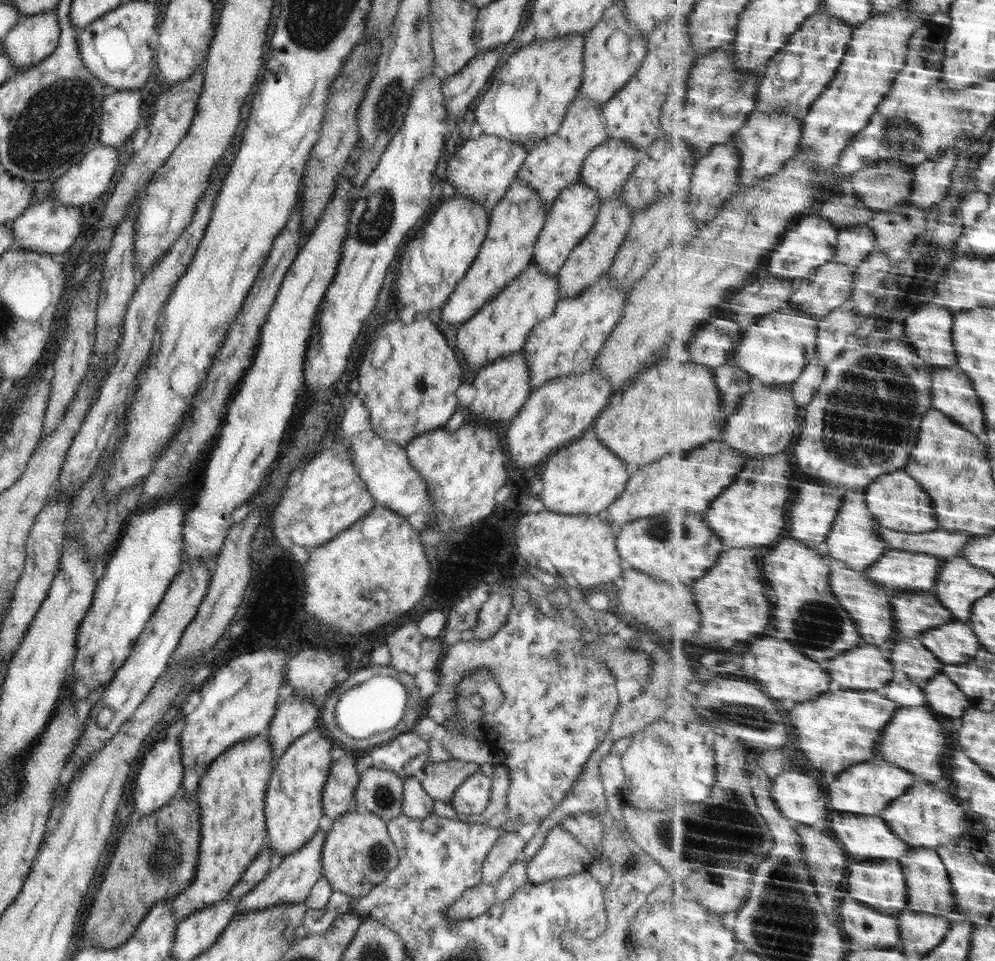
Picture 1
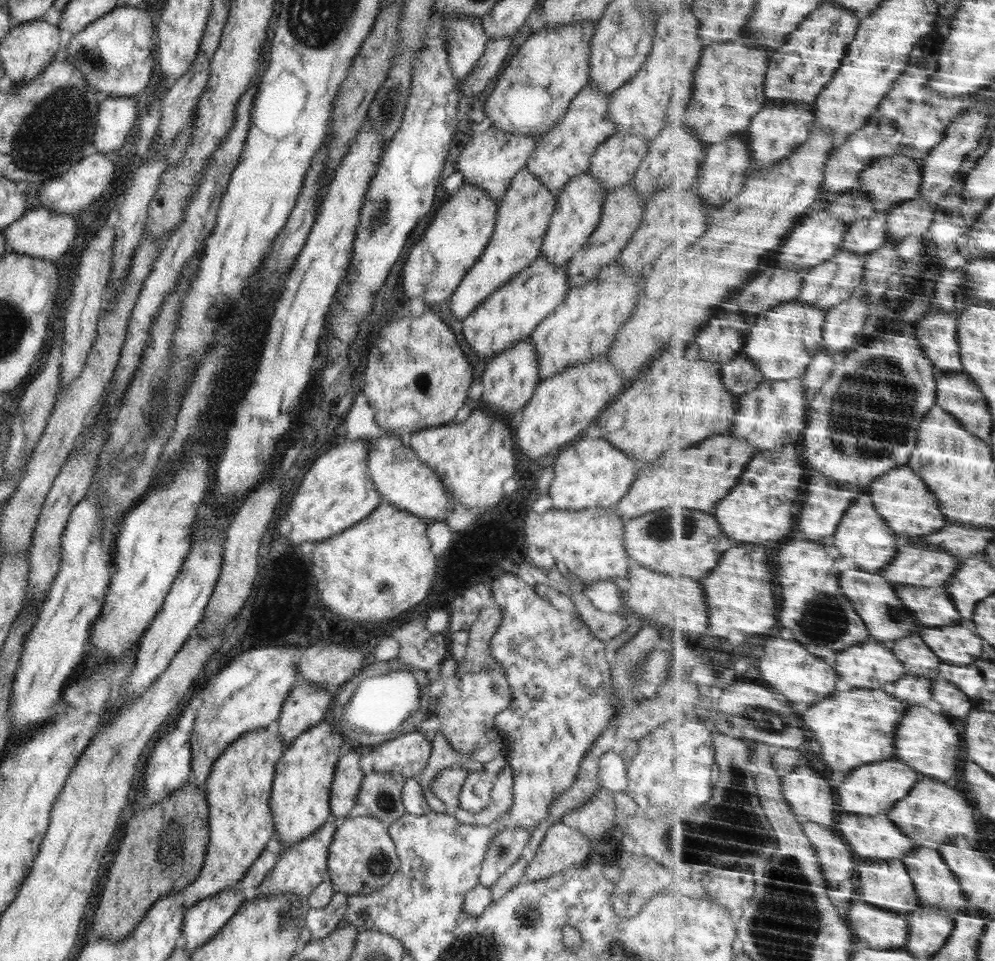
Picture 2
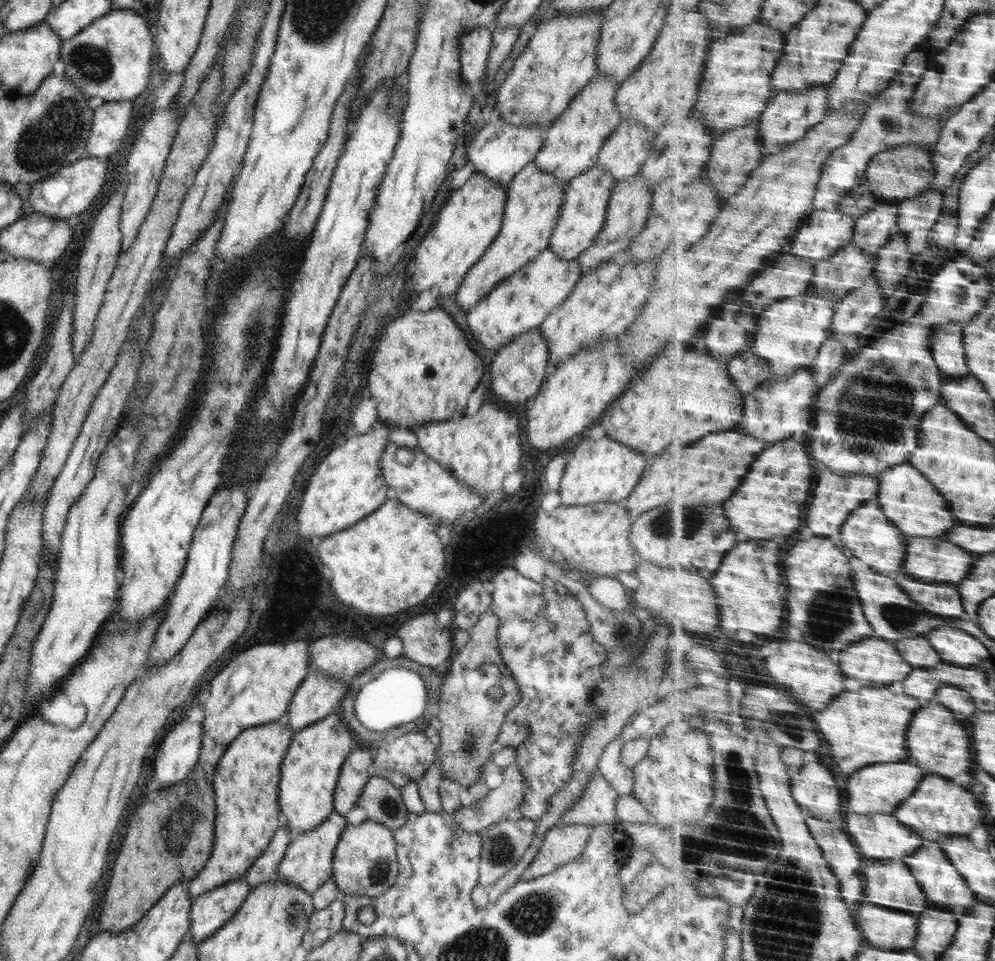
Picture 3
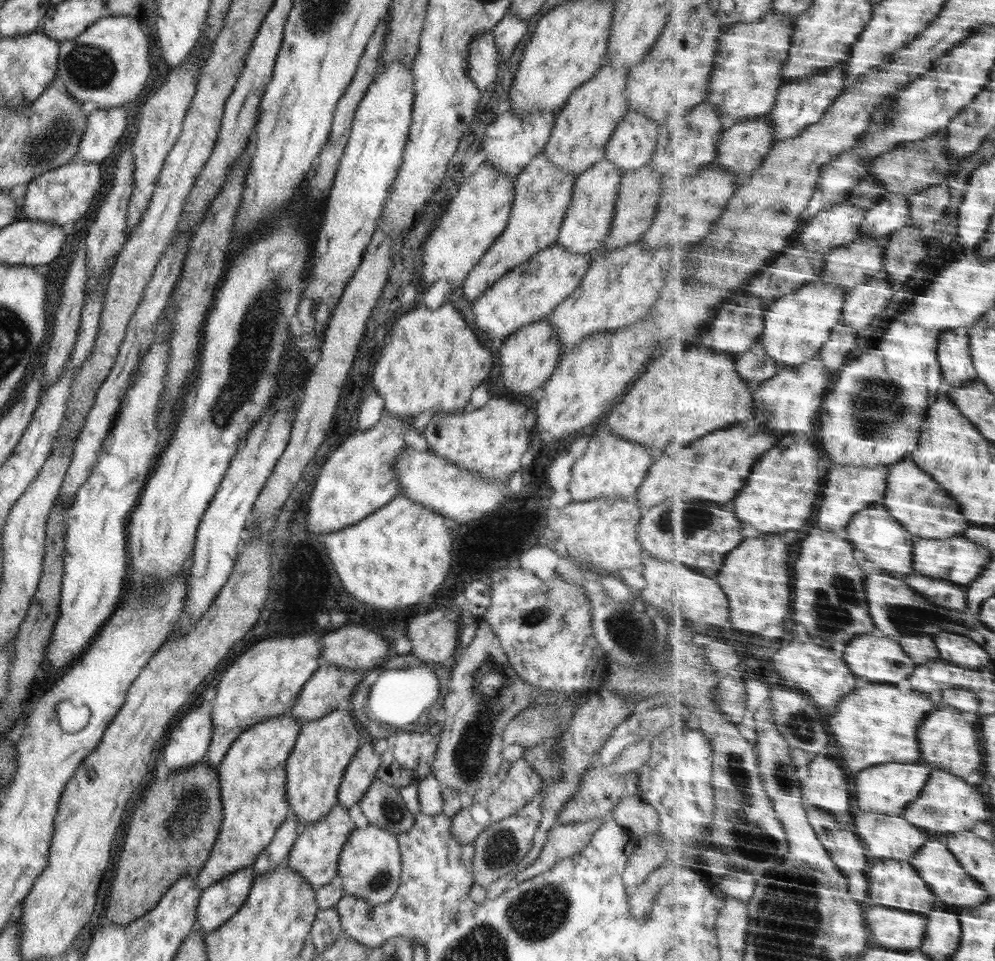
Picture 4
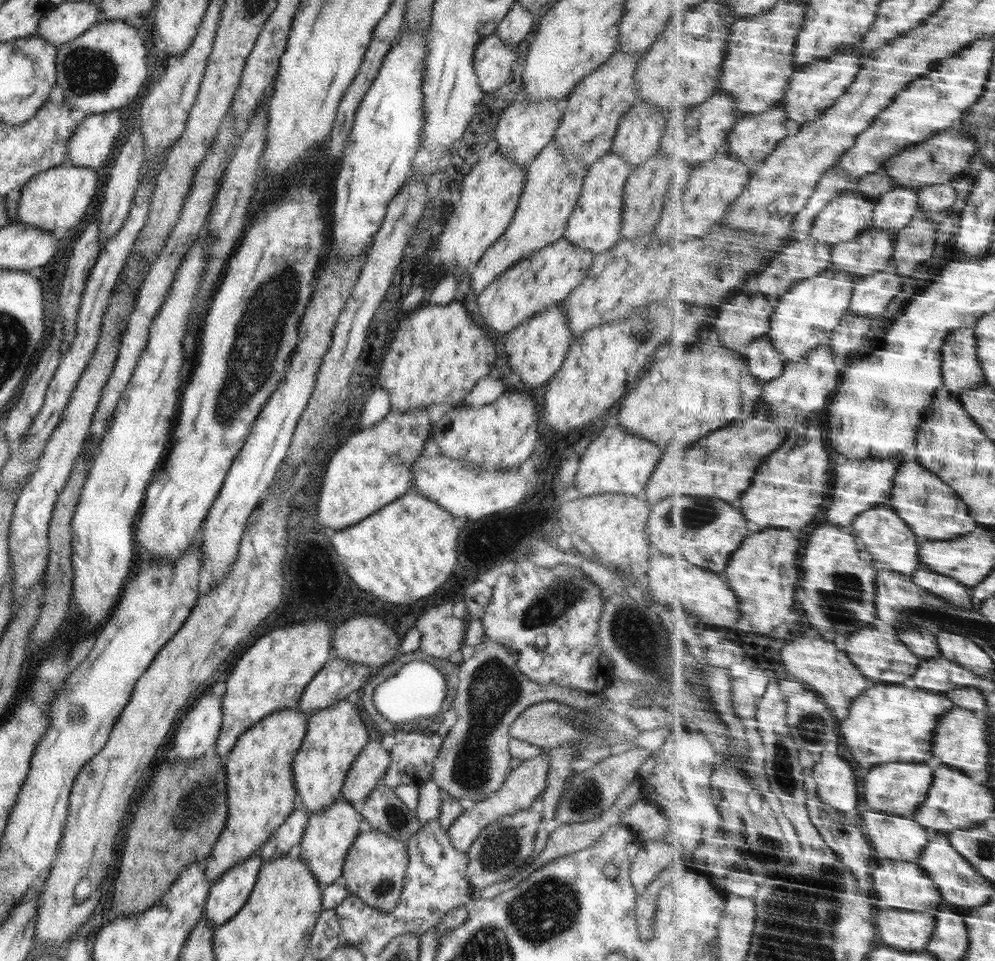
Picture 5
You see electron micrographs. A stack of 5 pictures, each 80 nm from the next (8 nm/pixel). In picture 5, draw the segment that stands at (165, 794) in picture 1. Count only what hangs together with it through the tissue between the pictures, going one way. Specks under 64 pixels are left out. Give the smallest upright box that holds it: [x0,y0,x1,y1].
[174,695,222,758]

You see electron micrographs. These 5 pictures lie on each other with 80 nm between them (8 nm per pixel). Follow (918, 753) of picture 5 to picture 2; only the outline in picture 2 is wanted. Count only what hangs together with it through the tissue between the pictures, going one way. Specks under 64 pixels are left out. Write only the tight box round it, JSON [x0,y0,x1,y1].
[801,690,910,786]

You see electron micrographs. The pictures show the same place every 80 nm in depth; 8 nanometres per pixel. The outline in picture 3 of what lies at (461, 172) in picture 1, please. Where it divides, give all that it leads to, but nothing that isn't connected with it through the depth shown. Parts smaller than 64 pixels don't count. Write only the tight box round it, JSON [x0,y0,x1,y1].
[467,118,552,188]

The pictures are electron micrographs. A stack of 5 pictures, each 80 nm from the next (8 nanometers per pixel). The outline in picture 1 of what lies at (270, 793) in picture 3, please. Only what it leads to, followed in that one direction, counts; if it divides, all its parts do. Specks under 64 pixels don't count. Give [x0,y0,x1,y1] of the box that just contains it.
[171,733,274,922]

